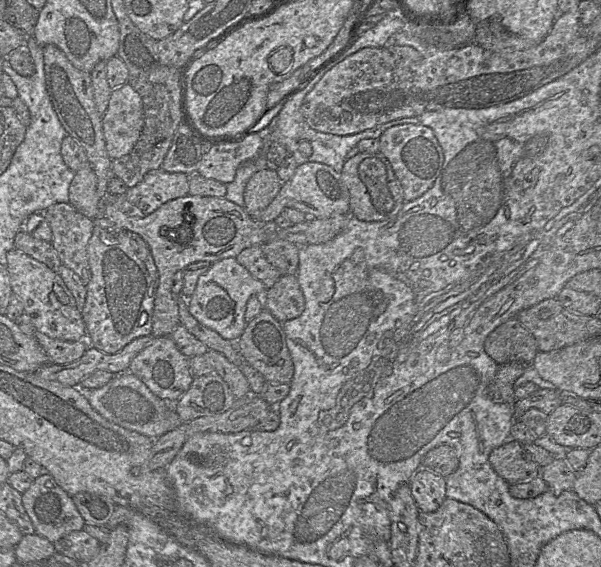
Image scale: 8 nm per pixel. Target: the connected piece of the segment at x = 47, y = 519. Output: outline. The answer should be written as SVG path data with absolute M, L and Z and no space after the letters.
M50 475L34 479L32 485L22 494L23 506L34 526L35 533L55 543L73 531L83 530L85 521L80 515L73 499Z

